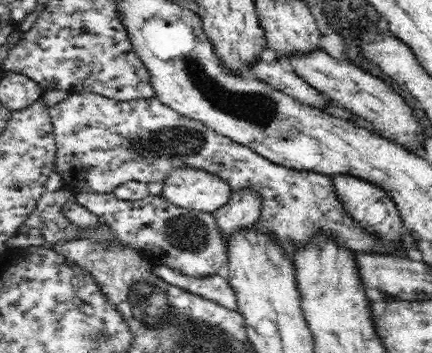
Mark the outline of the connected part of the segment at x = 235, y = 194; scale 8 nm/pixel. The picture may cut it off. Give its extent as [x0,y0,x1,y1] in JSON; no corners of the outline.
[216,189,261,240]

